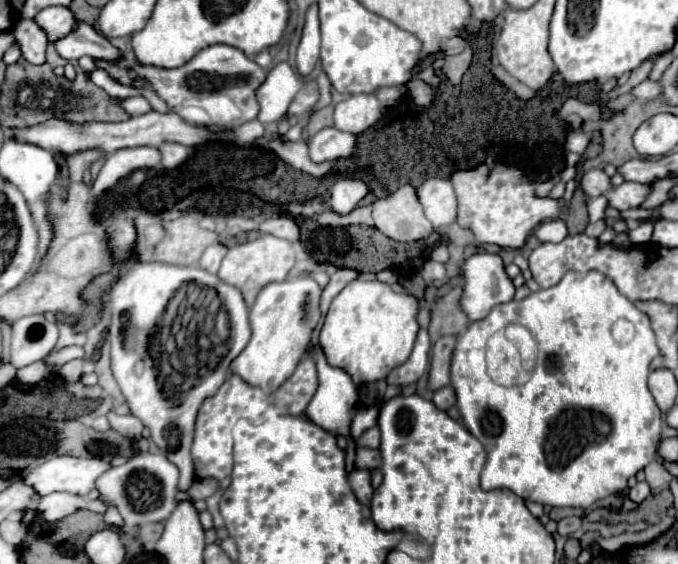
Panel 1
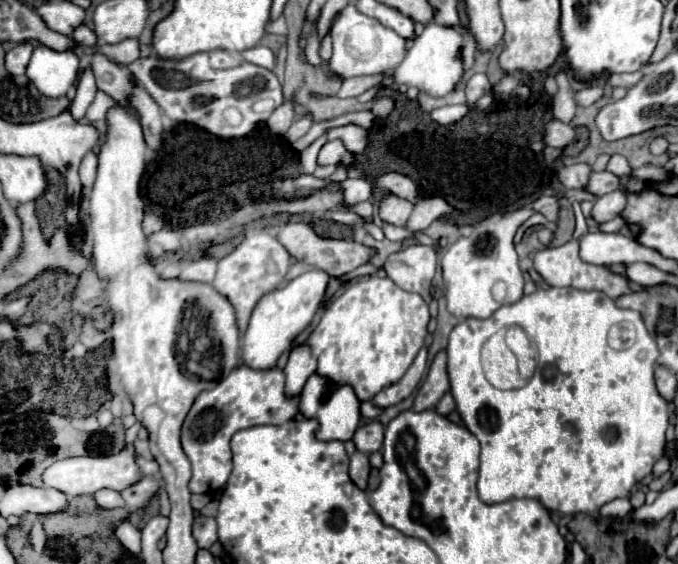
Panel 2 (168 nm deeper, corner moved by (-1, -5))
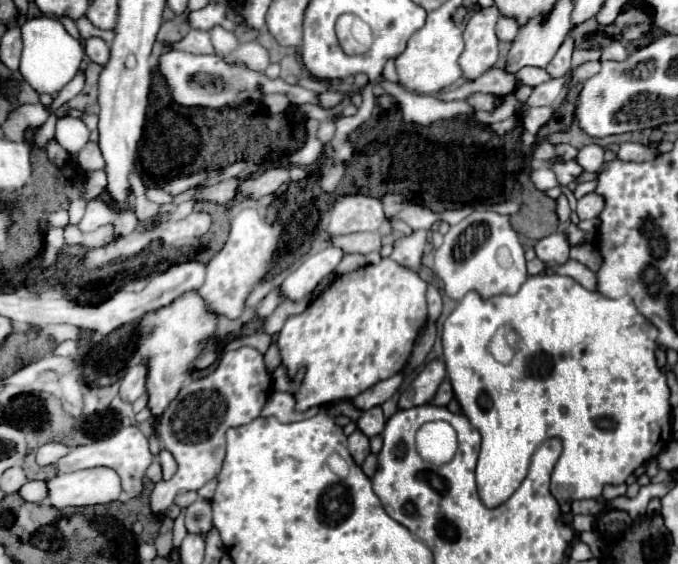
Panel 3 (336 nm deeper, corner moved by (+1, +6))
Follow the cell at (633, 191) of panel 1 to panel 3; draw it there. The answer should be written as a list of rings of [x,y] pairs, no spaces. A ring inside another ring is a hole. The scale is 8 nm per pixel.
[[[587,193],[577,201],[577,215],[581,221],[585,219],[595,219],[605,207],[605,199],[599,193]]]

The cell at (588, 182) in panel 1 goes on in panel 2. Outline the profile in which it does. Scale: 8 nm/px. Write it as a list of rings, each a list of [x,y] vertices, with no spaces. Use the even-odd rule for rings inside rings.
[[[571,164],[557,168],[557,180],[565,188],[583,188],[587,184],[591,166],[589,164]]]

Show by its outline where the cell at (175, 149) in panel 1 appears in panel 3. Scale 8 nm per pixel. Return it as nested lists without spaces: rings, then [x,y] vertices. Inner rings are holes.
[[[91,37],[91,39],[85,41],[85,53],[87,53],[87,57],[89,57],[93,63],[97,63],[97,65],[101,65],[101,67],[107,65],[109,55],[111,55],[109,45],[107,45],[103,39],[97,39],[97,37]]]

